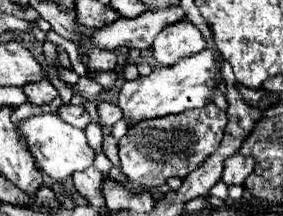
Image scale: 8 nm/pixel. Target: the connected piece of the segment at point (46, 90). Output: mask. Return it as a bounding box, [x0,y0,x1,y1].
[23,79,59,105]

